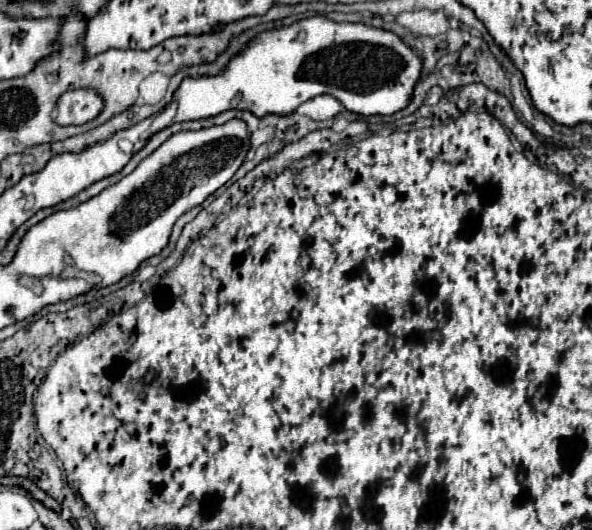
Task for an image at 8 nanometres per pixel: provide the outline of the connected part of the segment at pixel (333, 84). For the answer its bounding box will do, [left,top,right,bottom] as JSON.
[175,16,421,122]

